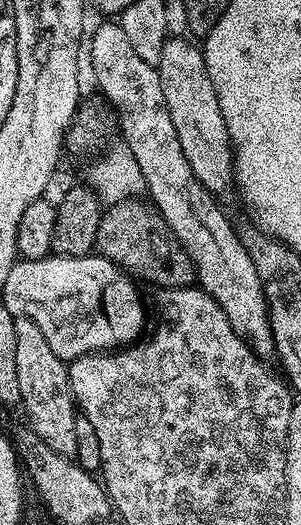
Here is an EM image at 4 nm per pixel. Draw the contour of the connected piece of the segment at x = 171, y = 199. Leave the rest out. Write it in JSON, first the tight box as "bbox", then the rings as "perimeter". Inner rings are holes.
{"bbox":[86,21,274,356],"perimeter":[[[116,21],[102,24],[93,33],[92,44],[86,47],[86,59],[92,62],[92,75],[101,93],[124,117],[123,142],[134,161],[138,161],[147,198],[196,266],[199,290],[219,305],[232,328],[247,339],[257,355],[271,356],[274,344],[264,285],[256,275],[254,261],[244,248],[237,228],[232,228],[227,215],[216,204],[219,202],[200,184],[198,177],[194,177],[194,169],[190,169],[190,161],[186,161],[174,121],[170,121],[170,109],[166,109],[166,97],[162,97],[159,70],[138,57]]]}

